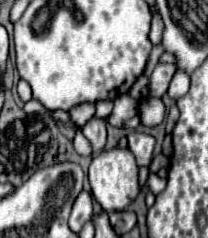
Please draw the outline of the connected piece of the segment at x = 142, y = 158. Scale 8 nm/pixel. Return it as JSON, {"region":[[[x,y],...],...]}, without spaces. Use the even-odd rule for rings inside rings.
{"region":[[[130,131],[128,133],[128,149],[134,153],[138,167],[148,167],[152,161],[152,151],[154,151],[154,139],[150,135]]]}

